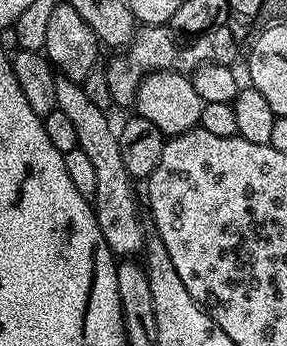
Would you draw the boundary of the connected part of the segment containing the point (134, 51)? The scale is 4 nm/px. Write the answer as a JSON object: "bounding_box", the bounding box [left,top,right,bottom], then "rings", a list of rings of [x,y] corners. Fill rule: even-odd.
{"bounding_box":[104,24,239,106],"rings":[[[228,24],[216,25],[209,30],[207,36],[197,35],[192,39],[182,39],[177,30],[169,25],[141,25],[134,32],[128,45],[116,55],[110,56],[113,58],[110,59],[109,65],[104,66],[107,75],[107,91],[111,91],[114,106],[132,106],[137,99],[139,83],[143,83],[148,73],[156,73],[158,69],[162,69],[189,75],[200,65],[207,65],[210,62],[214,65],[232,66],[233,60],[237,57],[237,49],[239,49],[239,43]]]}

